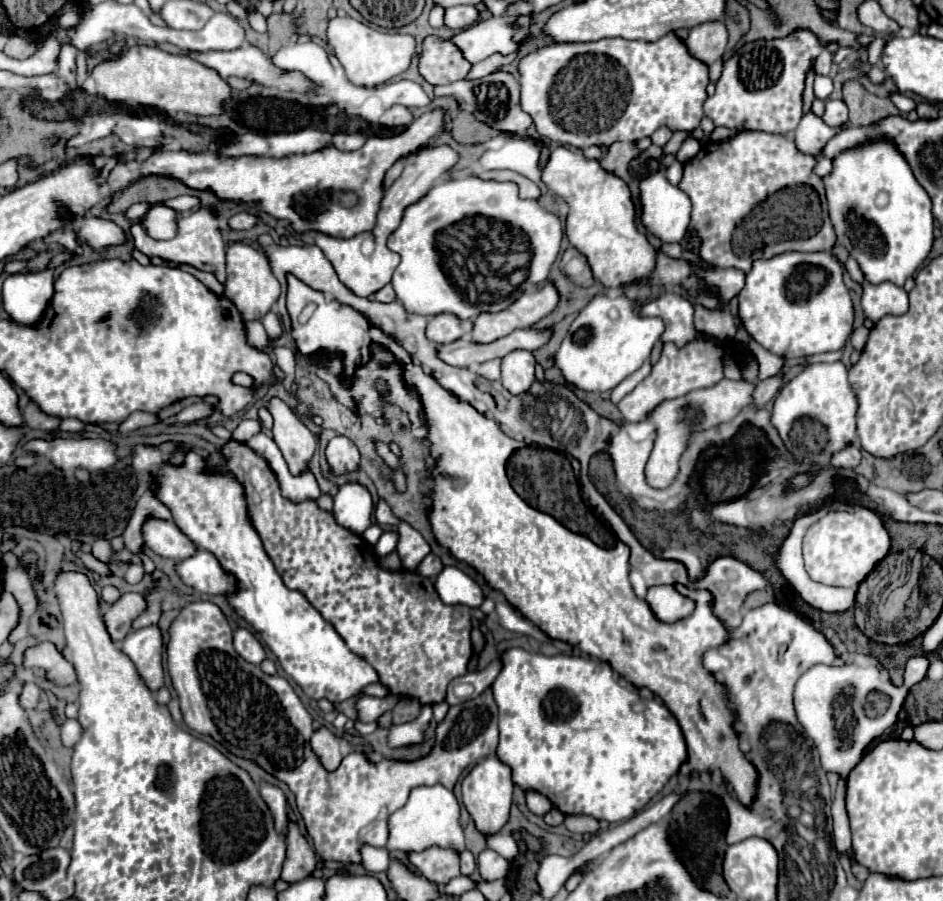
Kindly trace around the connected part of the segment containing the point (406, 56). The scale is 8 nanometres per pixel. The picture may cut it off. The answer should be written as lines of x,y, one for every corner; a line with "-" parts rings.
336,17
328,25
328,41
336,51
338,61
342,63
348,79
360,87
376,87
386,83
408,69
414,57
414,37
402,33
382,33
376,31
352,17

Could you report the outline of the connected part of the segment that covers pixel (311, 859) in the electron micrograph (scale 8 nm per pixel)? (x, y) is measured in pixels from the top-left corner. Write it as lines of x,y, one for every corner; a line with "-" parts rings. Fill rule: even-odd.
290,821
288,823
288,851
286,851
286,861
282,867
282,879
284,881
302,881
308,875
314,873
316,867
316,855
306,837
300,833
298,823

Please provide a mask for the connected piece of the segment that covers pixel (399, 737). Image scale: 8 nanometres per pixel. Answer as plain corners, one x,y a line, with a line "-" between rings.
422,707
420,715
414,721
402,723
402,725
392,725
388,733
388,745
392,749
398,747
410,747
410,745
420,745
424,741
424,733
430,725
432,719
432,707

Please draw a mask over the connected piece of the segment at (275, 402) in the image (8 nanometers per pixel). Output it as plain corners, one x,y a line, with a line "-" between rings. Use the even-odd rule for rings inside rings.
272,397
266,405
270,415
274,417
272,437
280,447
284,459
290,465
292,473
300,473
306,469
310,457
316,449
316,439
312,431
292,413
292,409
278,397

